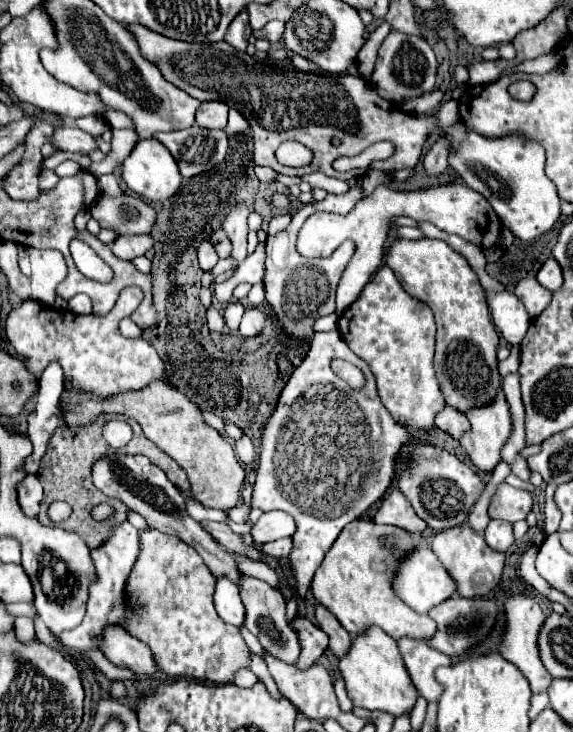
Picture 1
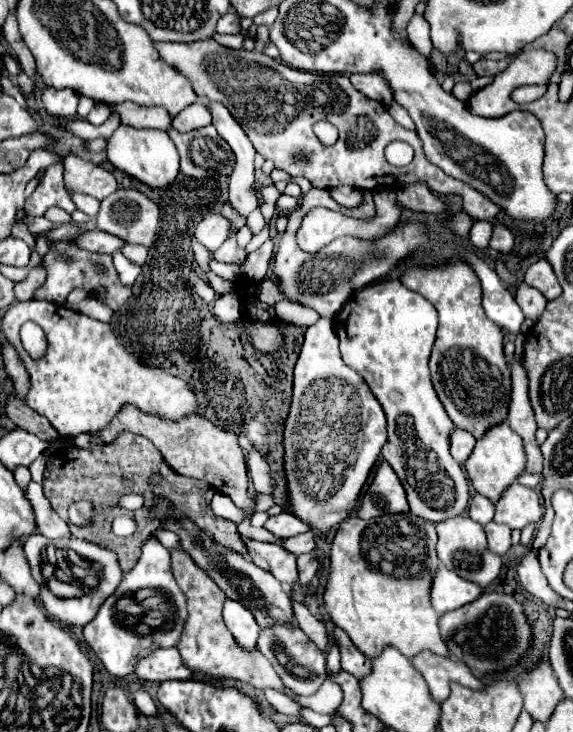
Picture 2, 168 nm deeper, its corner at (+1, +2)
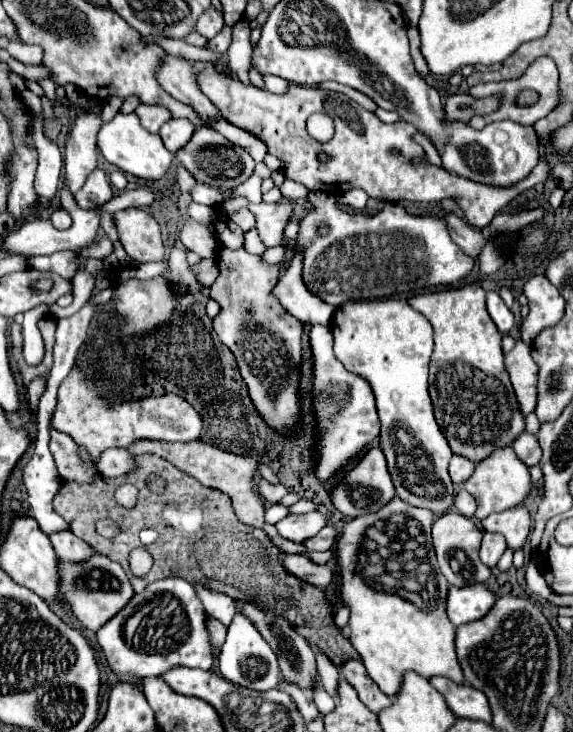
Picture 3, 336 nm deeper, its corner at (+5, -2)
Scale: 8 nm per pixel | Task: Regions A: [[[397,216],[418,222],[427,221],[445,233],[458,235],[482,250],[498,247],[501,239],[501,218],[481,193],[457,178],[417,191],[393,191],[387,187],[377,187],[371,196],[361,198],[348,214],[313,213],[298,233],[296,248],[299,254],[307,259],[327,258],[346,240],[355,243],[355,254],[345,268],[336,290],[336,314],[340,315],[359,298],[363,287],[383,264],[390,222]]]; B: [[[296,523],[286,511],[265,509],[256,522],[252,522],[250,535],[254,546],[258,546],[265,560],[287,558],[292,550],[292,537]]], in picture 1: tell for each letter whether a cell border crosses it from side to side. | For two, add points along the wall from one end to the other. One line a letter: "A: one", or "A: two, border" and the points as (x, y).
A: one
B: two, border (290, 539), (288, 537), (276, 538), (272, 541), (263, 542), (258, 546)

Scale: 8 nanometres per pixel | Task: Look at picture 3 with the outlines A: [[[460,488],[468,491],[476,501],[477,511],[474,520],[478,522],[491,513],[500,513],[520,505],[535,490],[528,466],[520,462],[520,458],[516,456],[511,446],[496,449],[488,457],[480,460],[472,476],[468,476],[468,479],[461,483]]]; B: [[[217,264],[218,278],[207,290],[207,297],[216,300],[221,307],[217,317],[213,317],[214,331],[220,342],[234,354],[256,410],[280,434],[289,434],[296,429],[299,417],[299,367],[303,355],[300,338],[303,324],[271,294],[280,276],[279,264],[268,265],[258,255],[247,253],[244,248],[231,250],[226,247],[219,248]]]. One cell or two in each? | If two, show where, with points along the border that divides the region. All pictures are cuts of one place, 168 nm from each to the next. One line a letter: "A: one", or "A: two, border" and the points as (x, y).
A: one
B: one

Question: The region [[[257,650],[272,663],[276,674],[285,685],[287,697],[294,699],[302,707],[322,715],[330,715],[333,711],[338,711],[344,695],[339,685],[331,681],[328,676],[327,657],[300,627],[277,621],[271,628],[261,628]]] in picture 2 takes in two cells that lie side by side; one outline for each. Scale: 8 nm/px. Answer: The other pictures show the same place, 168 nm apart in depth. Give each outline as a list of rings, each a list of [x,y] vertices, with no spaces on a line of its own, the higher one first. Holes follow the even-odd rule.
[[[277,621],[271,628],[261,628],[257,650],[272,663],[284,685],[300,696],[314,695],[328,676],[324,652],[297,625],[285,625]]]
[[[329,676],[324,679],[324,683],[320,686],[320,689],[314,693],[314,695],[300,696],[289,687],[284,686],[287,697],[294,699],[296,703],[300,703],[302,707],[312,709],[312,711],[322,714],[330,715],[333,711],[338,711],[343,693],[334,681],[331,681]]]

